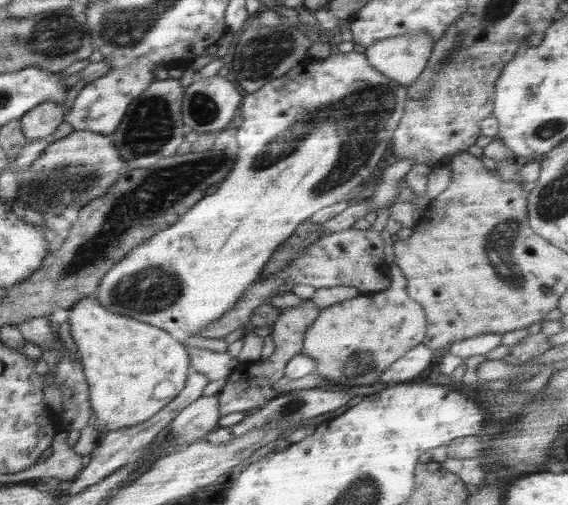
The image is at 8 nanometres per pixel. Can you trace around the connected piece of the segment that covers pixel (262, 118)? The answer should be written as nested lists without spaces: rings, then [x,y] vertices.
[[[355,52],[333,53],[323,59],[305,60],[297,71],[288,72],[278,79],[269,81],[261,89],[251,94],[244,95],[239,115],[243,116],[243,122],[236,128],[236,140],[238,141],[238,152],[233,169],[221,181],[218,189],[208,192],[197,203],[191,206],[178,220],[169,227],[144,241],[135,247],[121,260],[115,267],[112,267],[104,275],[104,279],[95,287],[94,294],[89,298],[97,299],[99,305],[115,315],[131,317],[135,321],[141,321],[148,325],[153,325],[162,331],[177,336],[188,336],[195,334],[209,324],[223,318],[223,314],[229,312],[237,301],[244,295],[249,286],[254,284],[260,277],[263,267],[273,252],[281,245],[294,231],[300,223],[318,212],[320,209],[335,205],[339,201],[345,201],[349,191],[357,187],[361,182],[369,181],[375,176],[377,163],[383,159],[383,154],[392,143],[393,132],[399,125],[404,112],[406,102],[406,89],[397,85],[390,77],[384,76],[378,69],[375,69],[367,59],[365,54]]]

